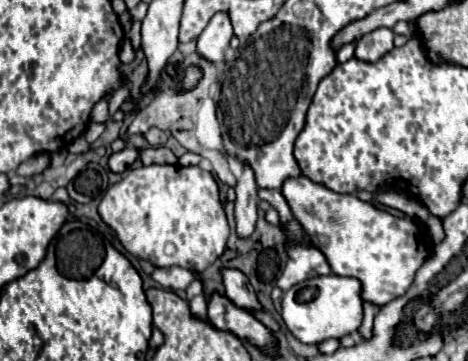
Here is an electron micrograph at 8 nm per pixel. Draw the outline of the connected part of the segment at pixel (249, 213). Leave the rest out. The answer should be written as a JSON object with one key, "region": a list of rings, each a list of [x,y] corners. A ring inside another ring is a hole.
{"region":[[[242,164],[242,174],[236,184],[236,232],[246,238],[254,232],[258,210],[258,186],[252,174],[252,166]]]}

